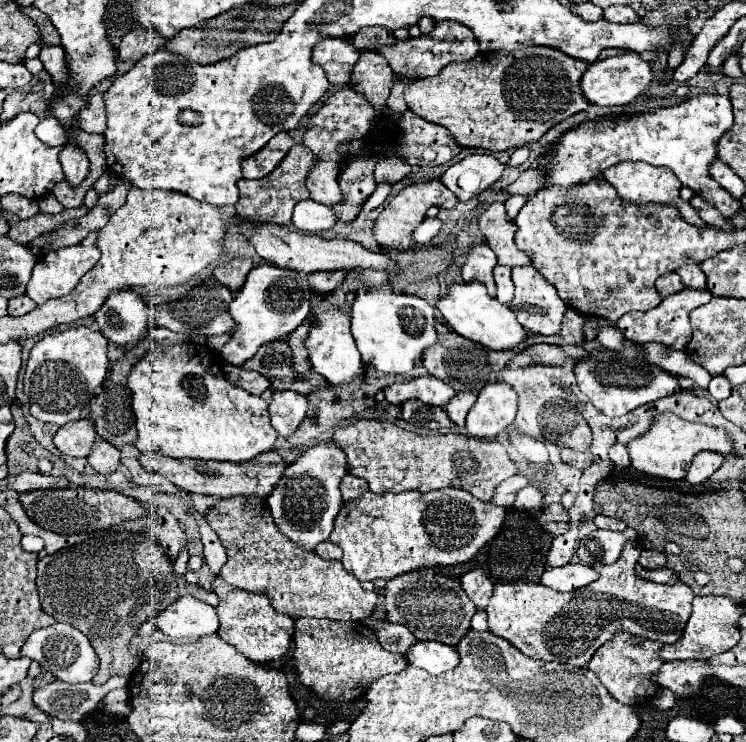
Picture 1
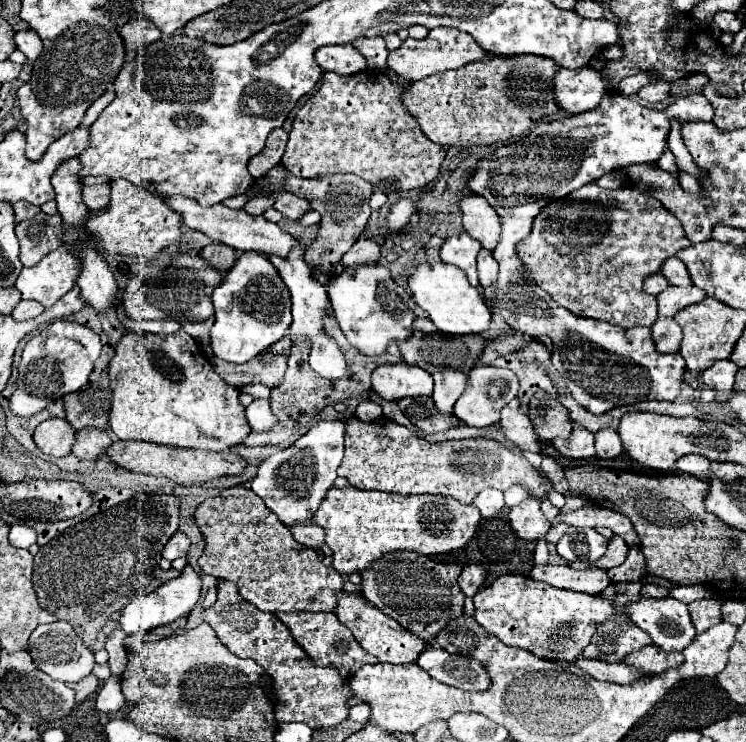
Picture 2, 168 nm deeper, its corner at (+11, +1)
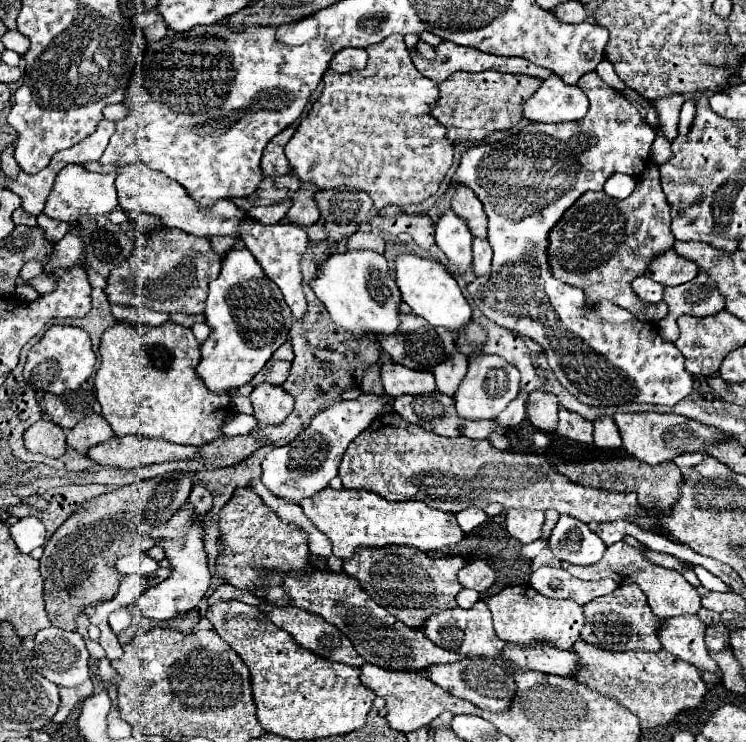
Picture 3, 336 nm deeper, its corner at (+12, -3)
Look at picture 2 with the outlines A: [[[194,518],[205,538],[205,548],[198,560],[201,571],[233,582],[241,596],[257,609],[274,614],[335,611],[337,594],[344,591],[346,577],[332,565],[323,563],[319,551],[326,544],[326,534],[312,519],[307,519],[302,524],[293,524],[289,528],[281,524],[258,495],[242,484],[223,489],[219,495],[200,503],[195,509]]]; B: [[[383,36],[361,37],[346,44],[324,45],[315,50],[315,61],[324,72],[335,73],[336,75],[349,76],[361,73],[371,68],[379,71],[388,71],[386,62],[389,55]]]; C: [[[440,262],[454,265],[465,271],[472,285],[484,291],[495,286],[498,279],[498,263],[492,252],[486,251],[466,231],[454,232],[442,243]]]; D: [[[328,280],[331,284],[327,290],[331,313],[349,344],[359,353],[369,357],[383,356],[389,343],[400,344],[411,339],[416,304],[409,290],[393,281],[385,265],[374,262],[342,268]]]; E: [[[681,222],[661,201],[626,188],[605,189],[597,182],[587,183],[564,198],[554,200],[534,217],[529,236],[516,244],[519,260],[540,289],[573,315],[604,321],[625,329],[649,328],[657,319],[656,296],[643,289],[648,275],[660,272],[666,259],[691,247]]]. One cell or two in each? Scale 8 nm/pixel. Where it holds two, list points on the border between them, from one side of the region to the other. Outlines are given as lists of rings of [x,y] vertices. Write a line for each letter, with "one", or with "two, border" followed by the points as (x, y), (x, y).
A: two, border (290, 528), (292, 536), (298, 542), (318, 551)
B: two, border (352, 43), (352, 46), (366, 60), (368, 67)
C: two, border (481, 247), (475, 260), (477, 280), (480, 288)
D: one
E: one

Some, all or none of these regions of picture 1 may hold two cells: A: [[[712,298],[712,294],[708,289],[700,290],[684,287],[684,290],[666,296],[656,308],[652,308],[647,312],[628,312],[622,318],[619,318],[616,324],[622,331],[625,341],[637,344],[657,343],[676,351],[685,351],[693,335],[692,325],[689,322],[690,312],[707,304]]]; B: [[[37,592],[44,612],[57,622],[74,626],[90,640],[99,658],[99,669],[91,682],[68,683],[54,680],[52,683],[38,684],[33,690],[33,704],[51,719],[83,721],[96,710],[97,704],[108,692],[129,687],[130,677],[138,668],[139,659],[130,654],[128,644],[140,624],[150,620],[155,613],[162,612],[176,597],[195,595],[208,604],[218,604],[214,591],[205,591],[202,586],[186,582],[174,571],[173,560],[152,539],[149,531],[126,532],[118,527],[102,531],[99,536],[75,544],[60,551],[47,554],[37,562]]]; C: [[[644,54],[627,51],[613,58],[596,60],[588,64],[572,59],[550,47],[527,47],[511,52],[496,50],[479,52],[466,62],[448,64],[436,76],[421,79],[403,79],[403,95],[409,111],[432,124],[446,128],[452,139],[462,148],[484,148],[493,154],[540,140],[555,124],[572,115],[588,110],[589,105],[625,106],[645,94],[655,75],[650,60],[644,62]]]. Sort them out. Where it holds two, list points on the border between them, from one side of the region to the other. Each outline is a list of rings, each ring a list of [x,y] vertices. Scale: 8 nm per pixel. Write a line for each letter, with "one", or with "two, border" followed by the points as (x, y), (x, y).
A: one
B: two, border (129, 678), (126, 675), (115, 674), (104, 684), (90, 682)
C: two, border (589, 64), (579, 78), (579, 88), (589, 104)

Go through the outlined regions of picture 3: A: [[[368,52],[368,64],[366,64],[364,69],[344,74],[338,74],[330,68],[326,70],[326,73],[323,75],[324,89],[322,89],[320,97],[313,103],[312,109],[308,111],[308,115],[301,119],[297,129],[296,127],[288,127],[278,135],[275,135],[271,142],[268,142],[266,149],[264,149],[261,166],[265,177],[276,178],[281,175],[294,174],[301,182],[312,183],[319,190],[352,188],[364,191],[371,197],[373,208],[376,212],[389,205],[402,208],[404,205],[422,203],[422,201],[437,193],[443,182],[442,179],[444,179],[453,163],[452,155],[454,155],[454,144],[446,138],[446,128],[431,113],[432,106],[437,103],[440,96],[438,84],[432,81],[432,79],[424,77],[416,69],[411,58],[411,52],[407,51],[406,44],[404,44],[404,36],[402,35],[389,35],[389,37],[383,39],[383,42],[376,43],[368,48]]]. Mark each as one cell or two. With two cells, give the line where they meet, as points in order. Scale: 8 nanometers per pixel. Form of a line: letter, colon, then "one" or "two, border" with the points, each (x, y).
A: two, border (297, 129), (289, 138), (284, 148), (284, 154), (291, 166), (292, 173)

